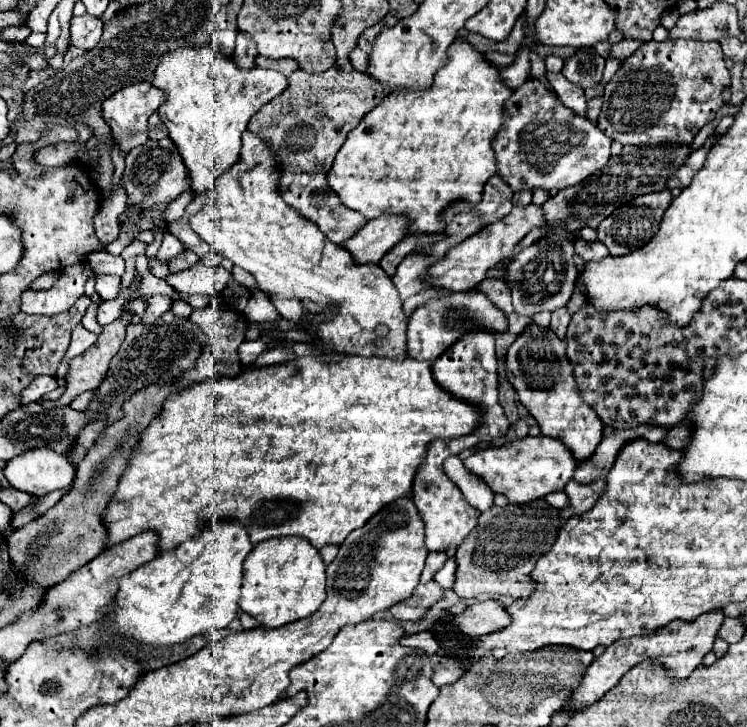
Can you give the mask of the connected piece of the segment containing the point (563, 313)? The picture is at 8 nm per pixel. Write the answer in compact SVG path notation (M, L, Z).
M562 307L562 309L556 309L556 311L552 313L550 329L552 329L552 331L558 335L558 337L566 339L566 329L568 329L568 323L570 323L570 313L566 311L566 307Z

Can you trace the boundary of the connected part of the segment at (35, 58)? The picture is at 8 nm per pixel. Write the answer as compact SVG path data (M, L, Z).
M26 55L26 57L18 57L18 59L22 59L24 65L28 65L32 71L40 71L40 69L48 67L48 63L42 55Z

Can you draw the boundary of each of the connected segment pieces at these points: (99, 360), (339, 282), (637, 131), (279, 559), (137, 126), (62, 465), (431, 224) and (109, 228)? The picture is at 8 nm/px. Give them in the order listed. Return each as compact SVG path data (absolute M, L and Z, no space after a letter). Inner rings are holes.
M122 313L114 323L106 325L104 331L98 335L98 341L84 351L82 355L74 357L68 365L68 375L66 375L66 391L57 401L42 400L40 404L44 409L55 407L66 407L74 397L78 397L84 391L92 391L100 385L102 377L106 375L106 369L110 365L110 359L118 353L124 335L126 335L126 325L132 315Z
M246 129L242 133L240 161L232 169L228 169L222 175L222 179L218 179L216 187L212 189L216 193L216 203L206 203L202 211L198 211L190 219L192 229L198 231L198 235L204 241L208 241L208 245L222 259L228 259L254 275L260 291L264 291L270 297L278 313L284 319L302 327L302 331L306 331L312 337L312 345L327 351L322 355L323 362L339 362L345 355L390 357L394 361L406 359L408 317L402 311L402 299L392 279L382 273L380 265L354 265L346 249L332 243L326 235L322 235L322 231L316 225L312 225L312 221L306 221L298 211L290 209L278 193L276 169L278 167L274 165L274 155L270 153L270 149L266 149L266 145L262 145L262 141L258 141L258 137L254 137L254 133ZM330 305L336 307L332 319L320 323L310 321L310 317L322 313Z
M648 41L642 43L614 73L604 89L604 105L598 117L598 127L622 145L660 145L660 143L690 143L694 135L714 121L718 109L726 103L722 91L730 87L730 71L722 57L720 43L698 45L696 41Z
M280 537L278 541L264 541L262 545L254 547L250 557L244 561L244 579L242 579L242 595L240 595L240 609L248 615L252 615L260 625L276 629L286 623L304 619L312 615L322 601L326 599L326 565L318 553L308 541L302 541L300 537Z
M150 83L130 85L104 101L102 117L112 129L112 139L114 139L114 145L120 149L120 155L128 155L130 149L144 145L148 141L148 117L156 113L164 101L166 101L166 95L162 95L162 91Z
M34 447L12 457L4 467L10 487L34 497L44 497L56 489L66 489L76 475L76 467L50 447Z
M456 39L448 47L446 55L448 61L438 69L438 73L434 73L434 85L430 91L384 97L378 107L366 113L360 125L348 133L346 143L336 155L336 165L328 171L330 189L338 195L344 207L362 213L366 219L384 213L404 215L410 221L408 233L412 235L440 233L446 229L442 213L452 205L452 201L476 205L482 199L482 189L494 175L492 137L502 125L502 105L512 93L500 81L498 69L468 43Z
M120 185L120 189L110 197L110 201L106 201L104 207L96 211L96 215L94 215L94 231L96 231L96 237L100 241L100 247L96 251L106 251L106 247L112 241L116 241L116 237L120 233L118 217L126 209L124 205L126 205L126 193L122 193L122 185Z

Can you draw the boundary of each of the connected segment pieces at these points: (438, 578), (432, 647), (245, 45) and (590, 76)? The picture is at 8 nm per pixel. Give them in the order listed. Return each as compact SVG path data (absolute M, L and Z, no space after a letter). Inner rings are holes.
M448 559L446 565L434 575L434 581L442 589L452 589L452 585L454 585L454 573L456 573L456 561L454 559Z
M424 631L424 633L414 633L414 635L406 635L402 639L402 645L410 645L410 647L416 647L420 651L426 651L428 655L436 655L440 653L440 645L438 641L432 637L432 633Z
M244 33L238 35L236 39L236 49L234 49L234 65L238 69L252 69L256 67L256 57L258 57L258 51L256 51L256 45L250 37L246 37Z
M584 47L576 55L572 55L572 57L568 57L564 61L562 75L570 83L574 83L574 85L578 85L582 89L594 87L602 79L604 63L606 63L604 57L600 57L592 47Z

